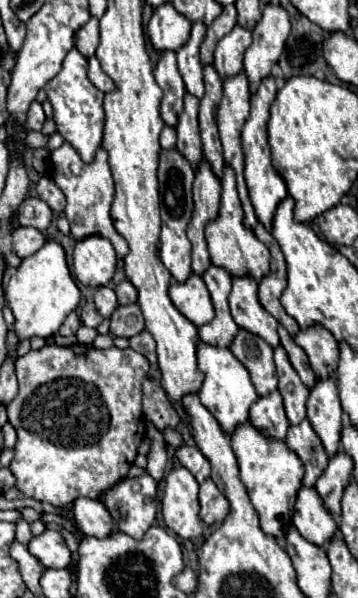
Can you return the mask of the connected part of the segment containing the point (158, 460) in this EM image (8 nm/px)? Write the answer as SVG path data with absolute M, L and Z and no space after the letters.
M148 421L146 423L148 427L148 437L152 437L152 447L150 447L150 453L148 453L148 465L146 465L146 471L156 479L160 481L163 479L165 468L168 463L168 456L166 450L166 443L162 441L162 435L160 431Z

